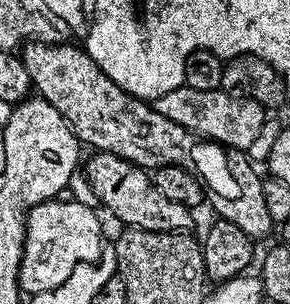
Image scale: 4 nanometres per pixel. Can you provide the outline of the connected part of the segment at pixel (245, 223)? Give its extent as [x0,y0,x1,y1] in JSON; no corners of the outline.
[22,41,274,239]

